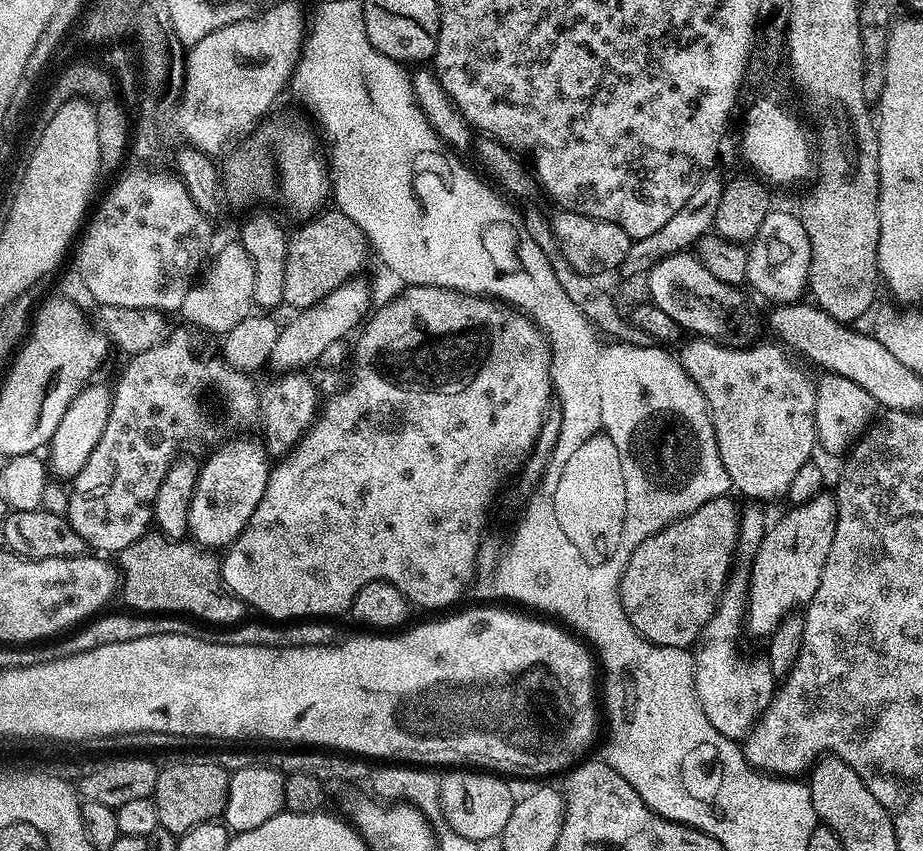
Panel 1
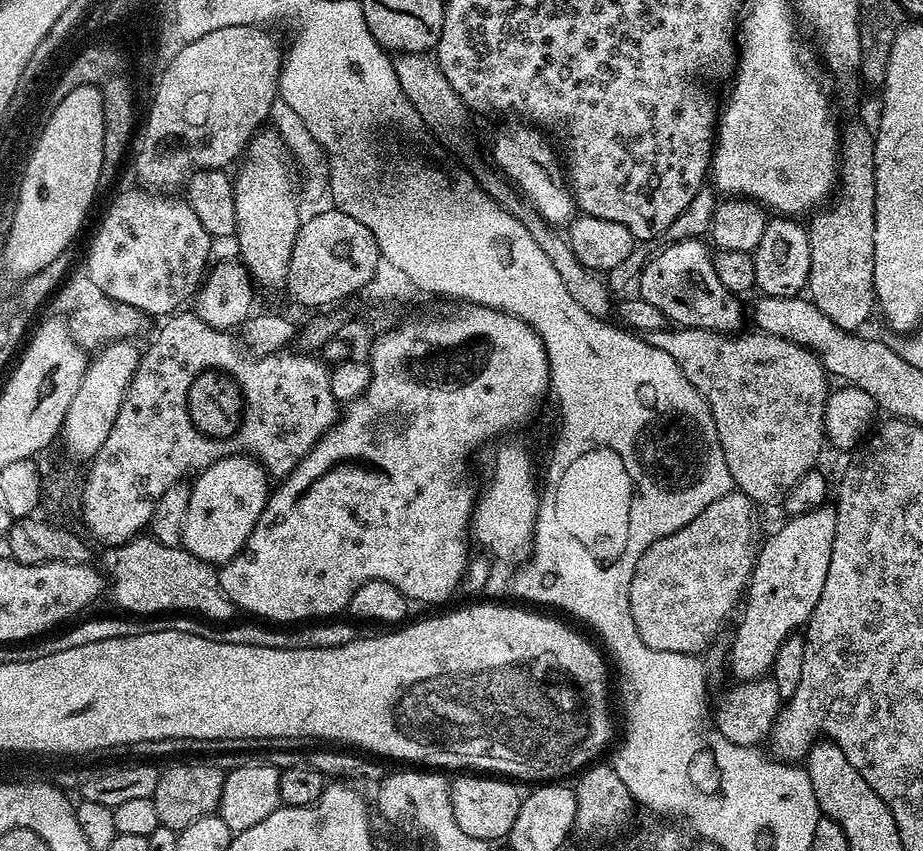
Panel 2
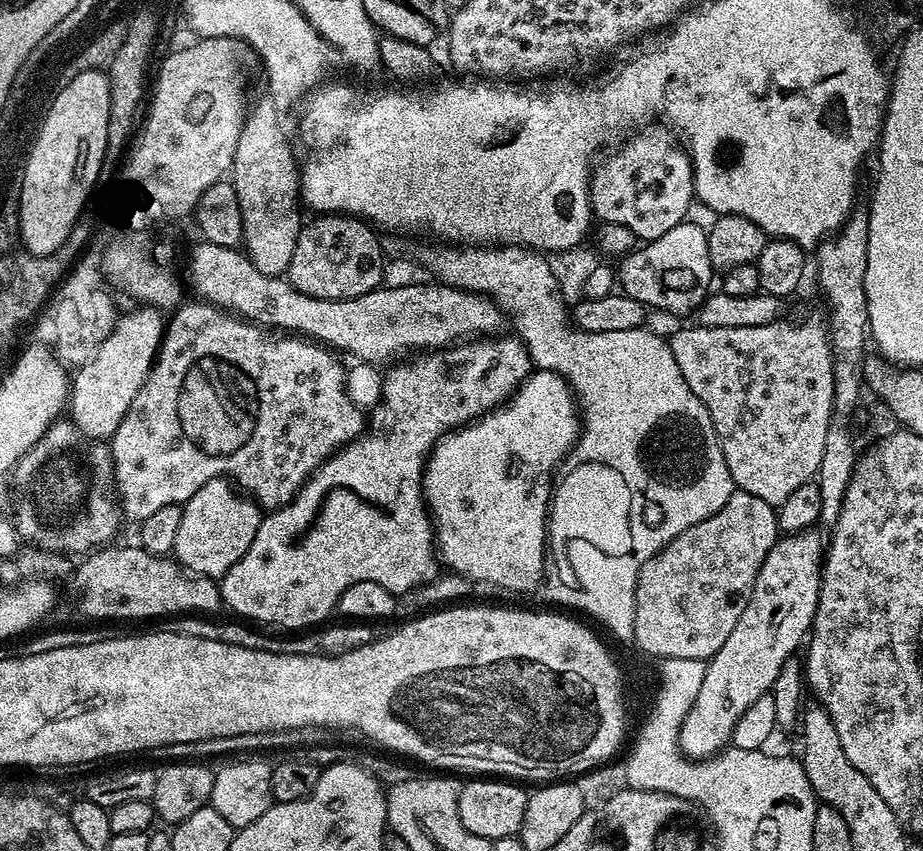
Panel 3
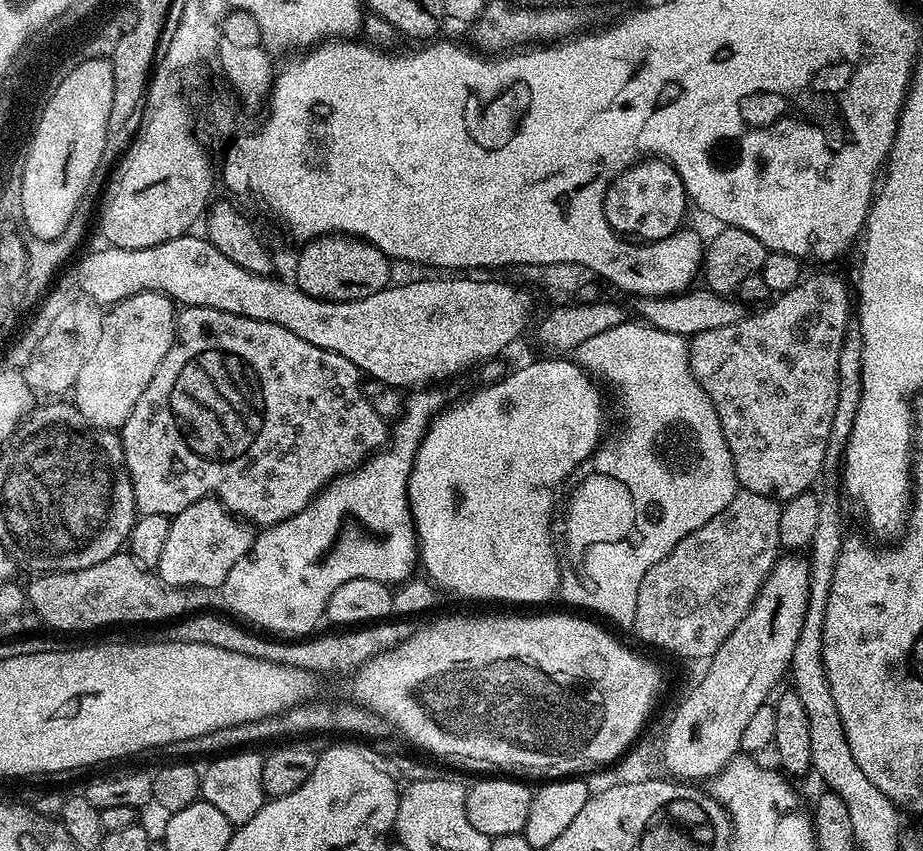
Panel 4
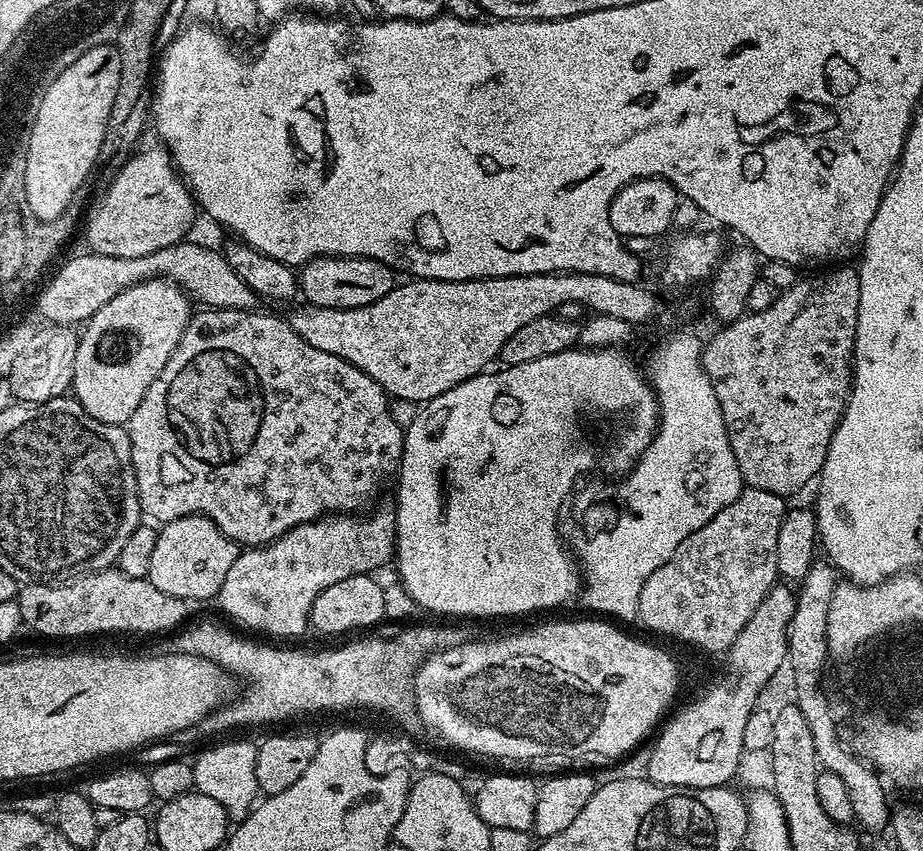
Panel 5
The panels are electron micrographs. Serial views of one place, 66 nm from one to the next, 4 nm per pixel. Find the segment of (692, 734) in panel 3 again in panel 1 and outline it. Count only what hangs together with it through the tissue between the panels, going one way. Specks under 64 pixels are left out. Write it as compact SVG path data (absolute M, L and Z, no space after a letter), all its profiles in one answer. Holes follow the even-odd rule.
M821 494L810 498L805 504L798 504L787 509L789 512L769 527L764 533L760 548L750 561L750 585L746 605L746 628L761 638L767 637L780 625L781 620L799 606L806 606L822 582L822 570L828 561L830 546L836 533L836 497L832 494Z

